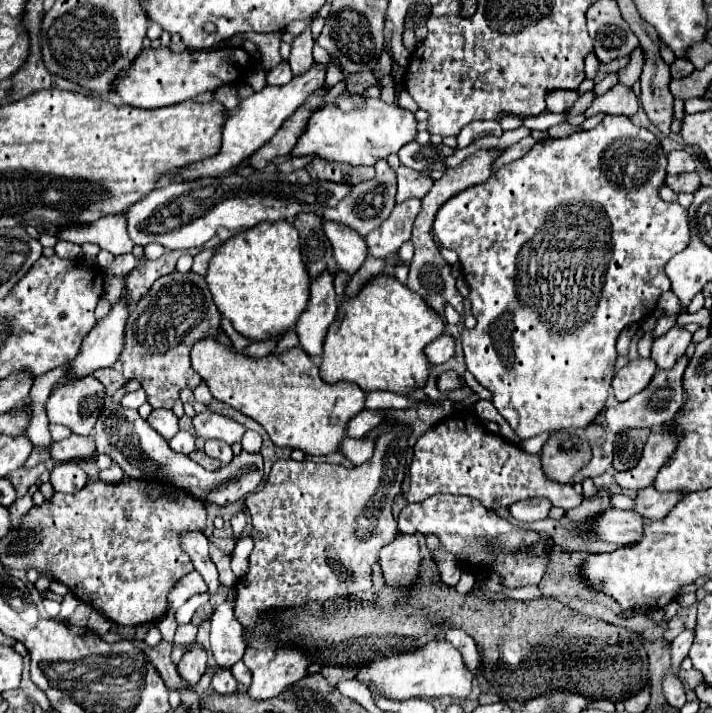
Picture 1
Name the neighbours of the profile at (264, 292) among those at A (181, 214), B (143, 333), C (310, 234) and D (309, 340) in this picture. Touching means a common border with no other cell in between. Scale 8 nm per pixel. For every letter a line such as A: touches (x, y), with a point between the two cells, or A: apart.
A: touches (269, 221)
B: touches (213, 298)
C: touches (300, 249)
D: touches (307, 304)

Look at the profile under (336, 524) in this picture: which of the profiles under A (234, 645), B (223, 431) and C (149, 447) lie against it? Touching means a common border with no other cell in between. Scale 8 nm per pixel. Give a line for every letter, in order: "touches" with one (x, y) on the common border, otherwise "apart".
A: touches (234, 616)
B: apart
C: touches (255, 490)

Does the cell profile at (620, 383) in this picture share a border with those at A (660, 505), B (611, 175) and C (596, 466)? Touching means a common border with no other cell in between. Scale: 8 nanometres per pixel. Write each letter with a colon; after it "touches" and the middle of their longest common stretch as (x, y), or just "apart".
A: apart
B: touches (611, 382)
C: apart

